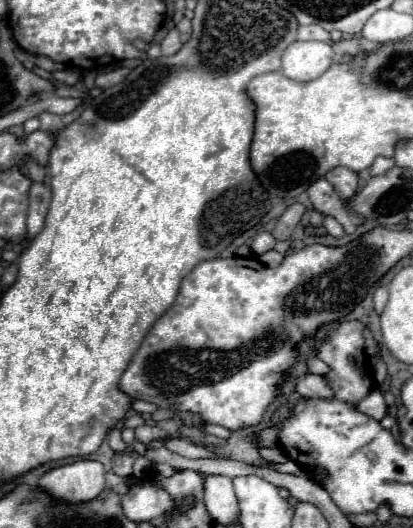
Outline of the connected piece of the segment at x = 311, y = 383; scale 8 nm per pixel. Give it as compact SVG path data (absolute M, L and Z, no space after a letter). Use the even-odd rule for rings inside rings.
M308 374L308 376L300 378L296 390L304 398L322 398L322 400L334 398L334 392L332 392L330 384L324 380L324 376L316 376L316 374Z

